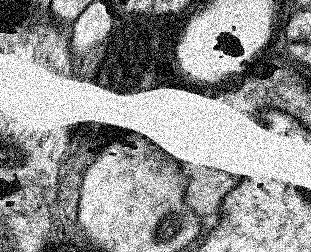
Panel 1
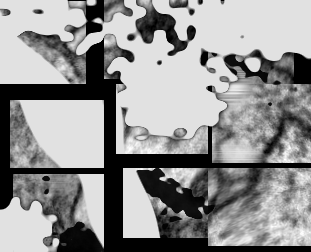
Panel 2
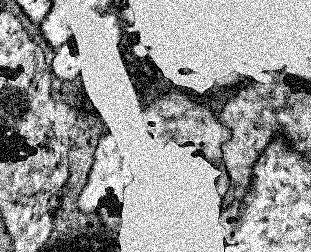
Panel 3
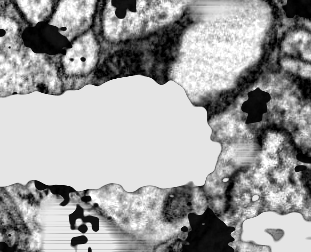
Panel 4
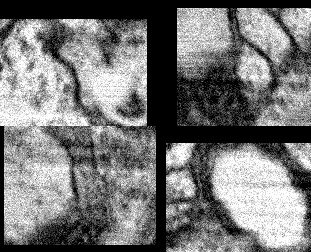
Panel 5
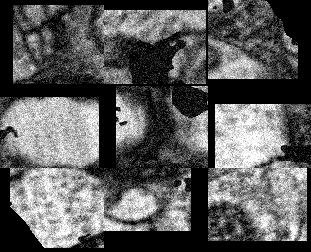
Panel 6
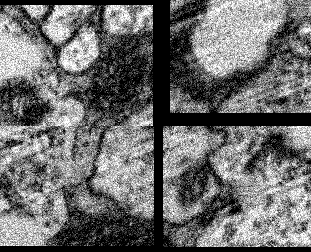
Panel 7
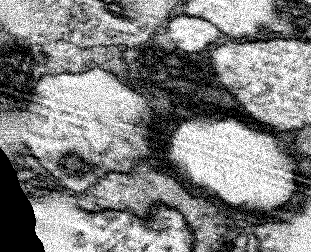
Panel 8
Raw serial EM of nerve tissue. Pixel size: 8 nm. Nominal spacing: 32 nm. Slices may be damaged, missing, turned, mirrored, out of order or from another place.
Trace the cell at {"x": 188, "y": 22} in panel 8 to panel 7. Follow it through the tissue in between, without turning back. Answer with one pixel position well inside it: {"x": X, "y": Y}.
{"x": 78, "y": 57}

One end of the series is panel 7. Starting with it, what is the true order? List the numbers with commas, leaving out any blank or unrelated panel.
7, 3, 2, 4, 1, 5, 6, 8

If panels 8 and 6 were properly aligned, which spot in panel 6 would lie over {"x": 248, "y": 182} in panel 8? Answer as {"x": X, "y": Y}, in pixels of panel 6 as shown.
{"x": 45, "y": 117}

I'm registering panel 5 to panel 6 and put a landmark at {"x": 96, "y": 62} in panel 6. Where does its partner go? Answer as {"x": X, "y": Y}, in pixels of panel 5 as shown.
{"x": 222, "y": 250}

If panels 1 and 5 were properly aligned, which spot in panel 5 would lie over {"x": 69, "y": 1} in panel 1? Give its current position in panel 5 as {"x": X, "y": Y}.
{"x": 275, "y": 40}

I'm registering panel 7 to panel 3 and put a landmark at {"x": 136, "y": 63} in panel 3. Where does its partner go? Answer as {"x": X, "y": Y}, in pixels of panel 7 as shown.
{"x": 115, "y": 80}

